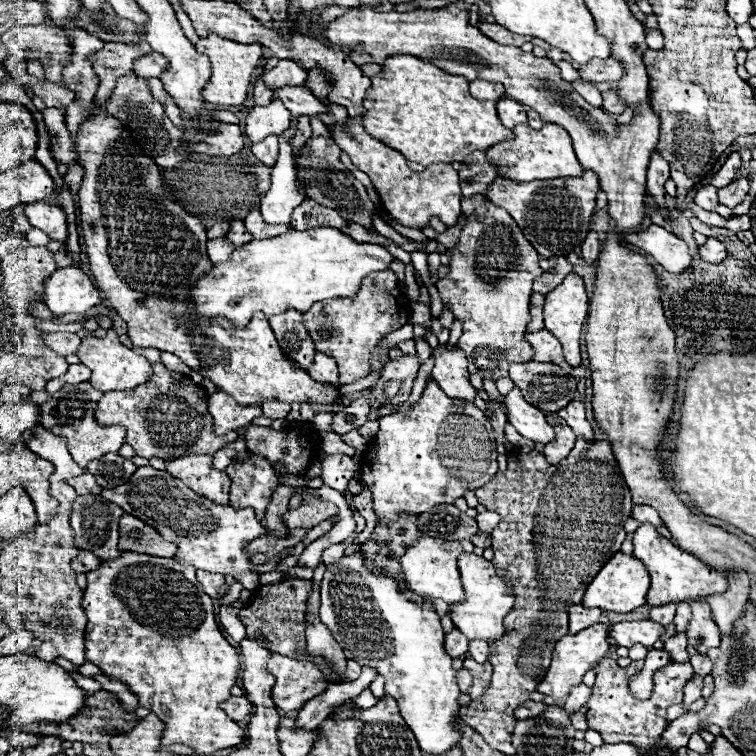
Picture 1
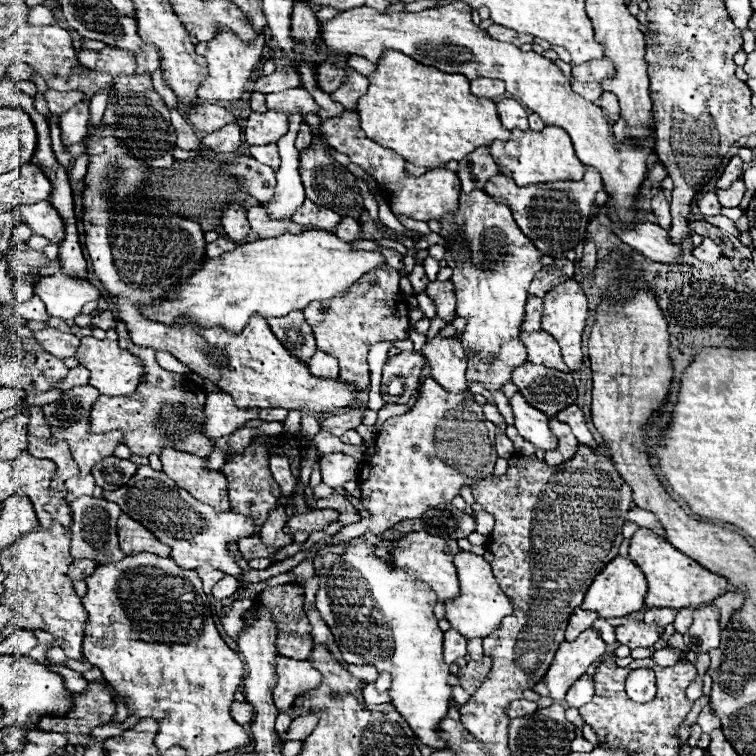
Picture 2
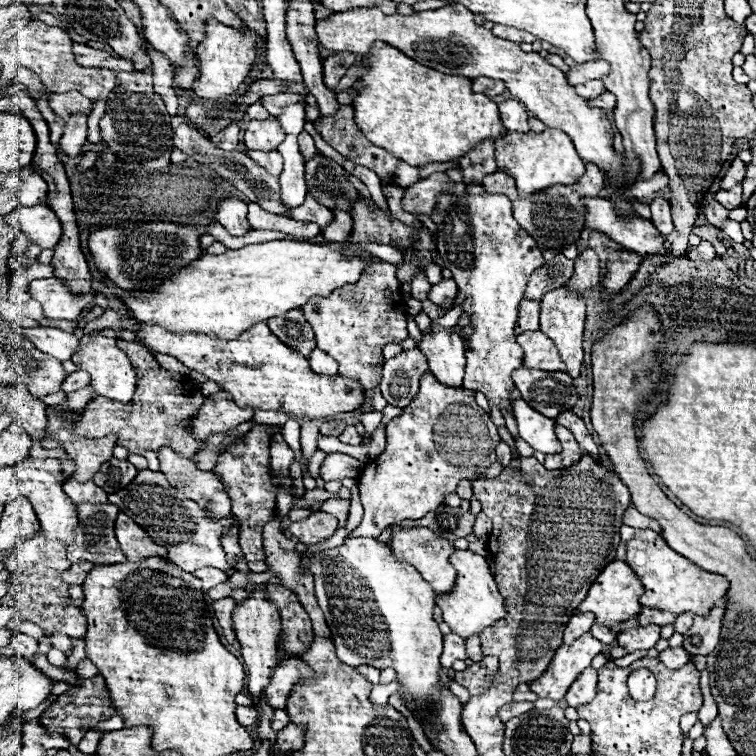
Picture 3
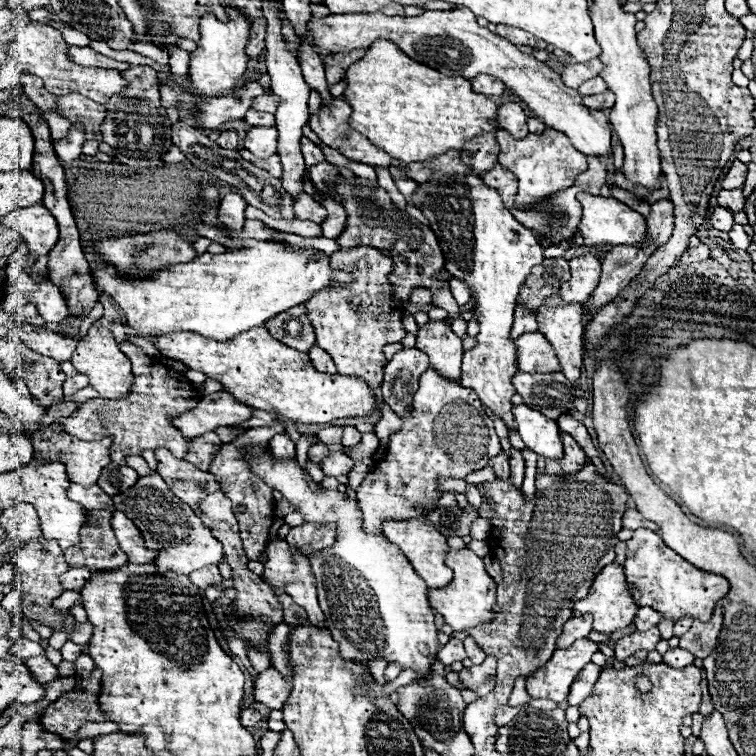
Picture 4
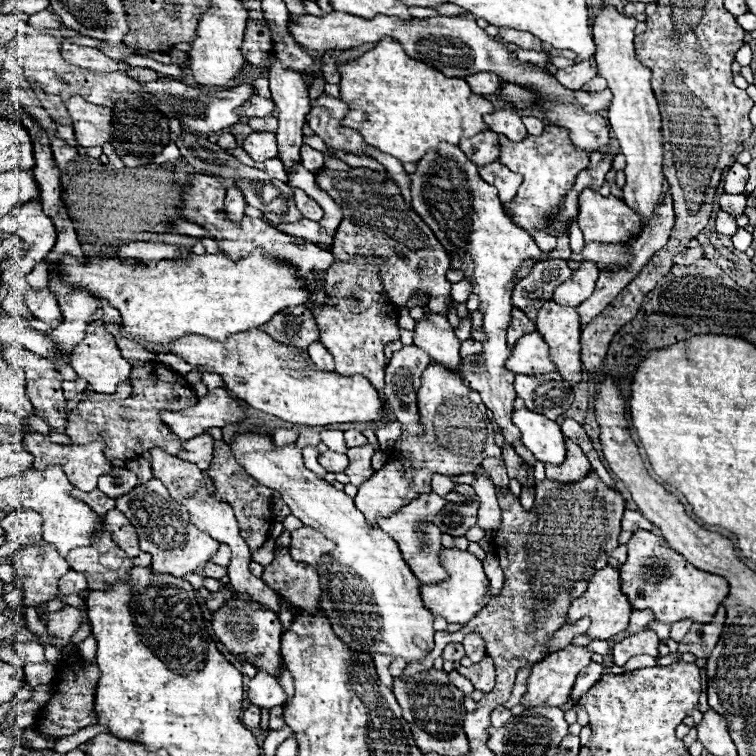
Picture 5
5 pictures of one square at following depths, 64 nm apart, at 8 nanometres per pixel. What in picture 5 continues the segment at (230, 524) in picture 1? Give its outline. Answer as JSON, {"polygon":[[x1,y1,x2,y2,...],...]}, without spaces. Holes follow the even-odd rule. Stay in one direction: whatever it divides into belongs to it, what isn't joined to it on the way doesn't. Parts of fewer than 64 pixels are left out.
{"polygon":[[156,478,116,498,116,508,124,512,130,524,136,528,140,548,152,554,154,562,150,568,156,574,172,574,182,578,186,572,194,572,200,564,206,564,220,546,218,540,210,538,210,534,190,524,188,516,180,510,180,504,168,496,168,490]]}

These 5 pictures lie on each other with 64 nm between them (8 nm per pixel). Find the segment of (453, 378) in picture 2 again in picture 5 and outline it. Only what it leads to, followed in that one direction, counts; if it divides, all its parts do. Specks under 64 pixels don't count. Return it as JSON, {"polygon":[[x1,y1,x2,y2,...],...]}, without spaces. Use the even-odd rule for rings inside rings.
{"polygon":[[424,314,414,328,414,346,430,354,432,362,448,368,460,366,460,340,444,314]]}

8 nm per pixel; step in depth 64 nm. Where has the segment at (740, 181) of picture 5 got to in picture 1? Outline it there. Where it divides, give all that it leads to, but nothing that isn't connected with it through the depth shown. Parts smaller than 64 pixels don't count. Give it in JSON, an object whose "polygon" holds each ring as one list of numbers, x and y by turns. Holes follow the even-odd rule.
{"polygon":[[734,152,728,156,726,164,720,168,720,172,712,178,712,186,716,188,724,188,724,184,730,184,732,180,736,180,736,174,740,170,740,154]]}

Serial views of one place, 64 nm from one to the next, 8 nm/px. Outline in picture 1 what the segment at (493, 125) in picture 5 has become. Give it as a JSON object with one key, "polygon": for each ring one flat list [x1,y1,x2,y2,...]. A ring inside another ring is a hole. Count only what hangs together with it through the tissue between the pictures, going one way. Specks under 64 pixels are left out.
{"polygon":[[500,98,496,102,498,106,498,116,502,120,502,124,506,128,514,128,516,124,526,124,528,118,526,118,526,110,522,104,518,104,516,100,510,100,510,98]]}

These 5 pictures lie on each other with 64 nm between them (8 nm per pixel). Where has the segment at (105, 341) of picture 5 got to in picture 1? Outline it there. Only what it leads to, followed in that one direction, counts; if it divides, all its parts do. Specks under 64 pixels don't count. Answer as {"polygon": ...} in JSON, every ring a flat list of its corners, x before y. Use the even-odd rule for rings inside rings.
{"polygon":[[112,328,108,330,108,334,104,338,96,338,96,336,82,338,82,344,78,348,78,358,80,358,80,364,84,364,92,370,92,376,88,382,96,390,102,390,102,392,114,392,114,390,126,392,126,390,132,390,136,386,144,384,152,376,152,366,148,364,148,360,144,356,134,354,126,346,122,346,118,340,118,334]]}

